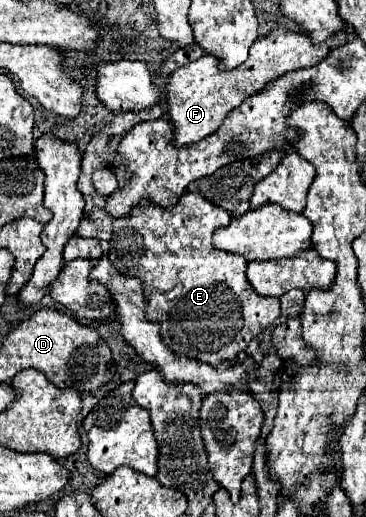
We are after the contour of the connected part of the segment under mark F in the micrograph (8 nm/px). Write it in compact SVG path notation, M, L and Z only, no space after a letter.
M285 28L273 30L265 38L257 38L255 44L249 50L247 62L243 66L237 66L235 70L221 72L219 60L211 54L203 54L199 60L189 62L181 68L177 68L169 82L167 82L167 104L169 104L169 122L173 124L175 144L195 144L203 140L205 136L213 134L223 118L237 108L247 96L259 94L267 84L281 78L287 72L315 66L319 60L323 60L329 54L329 48L337 48L347 42L347 34L339 32L325 40L319 46L311 46L311 38L301 32L289 32Z

